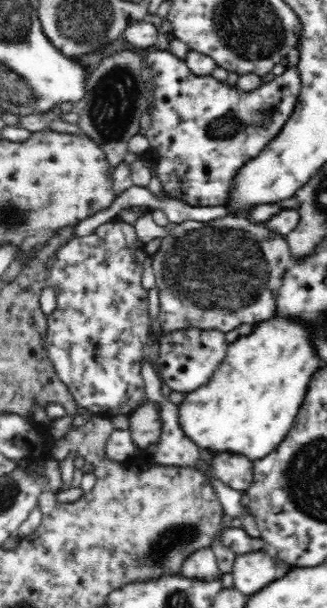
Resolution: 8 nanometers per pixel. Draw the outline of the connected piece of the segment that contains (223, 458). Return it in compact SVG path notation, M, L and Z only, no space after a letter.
M216 451L213 454L214 475L232 490L248 492L252 483L253 462L245 455Z

